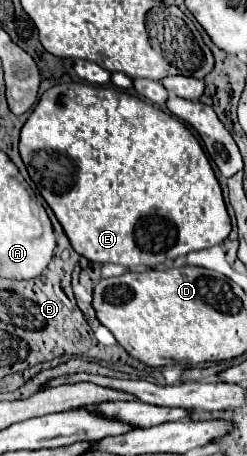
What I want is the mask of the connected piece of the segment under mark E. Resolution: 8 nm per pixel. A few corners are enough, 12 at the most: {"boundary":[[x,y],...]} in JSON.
{"boundary":[[53,85],[19,153],[71,247],[155,267],[231,231],[179,119]]}

